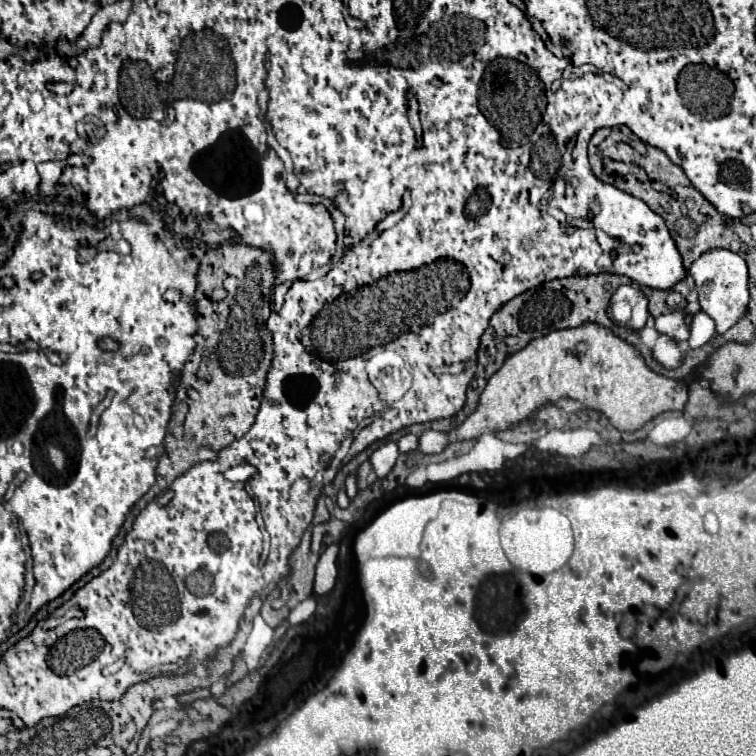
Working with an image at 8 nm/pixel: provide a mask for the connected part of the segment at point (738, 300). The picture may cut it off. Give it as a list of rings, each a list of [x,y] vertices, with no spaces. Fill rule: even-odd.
[[[716,248],[700,256],[690,268],[690,274],[696,280],[696,290],[700,296],[702,310],[716,322],[716,334],[722,336],[728,332],[748,306],[748,270],[746,262],[738,260],[738,264],[724,264],[724,248]]]

